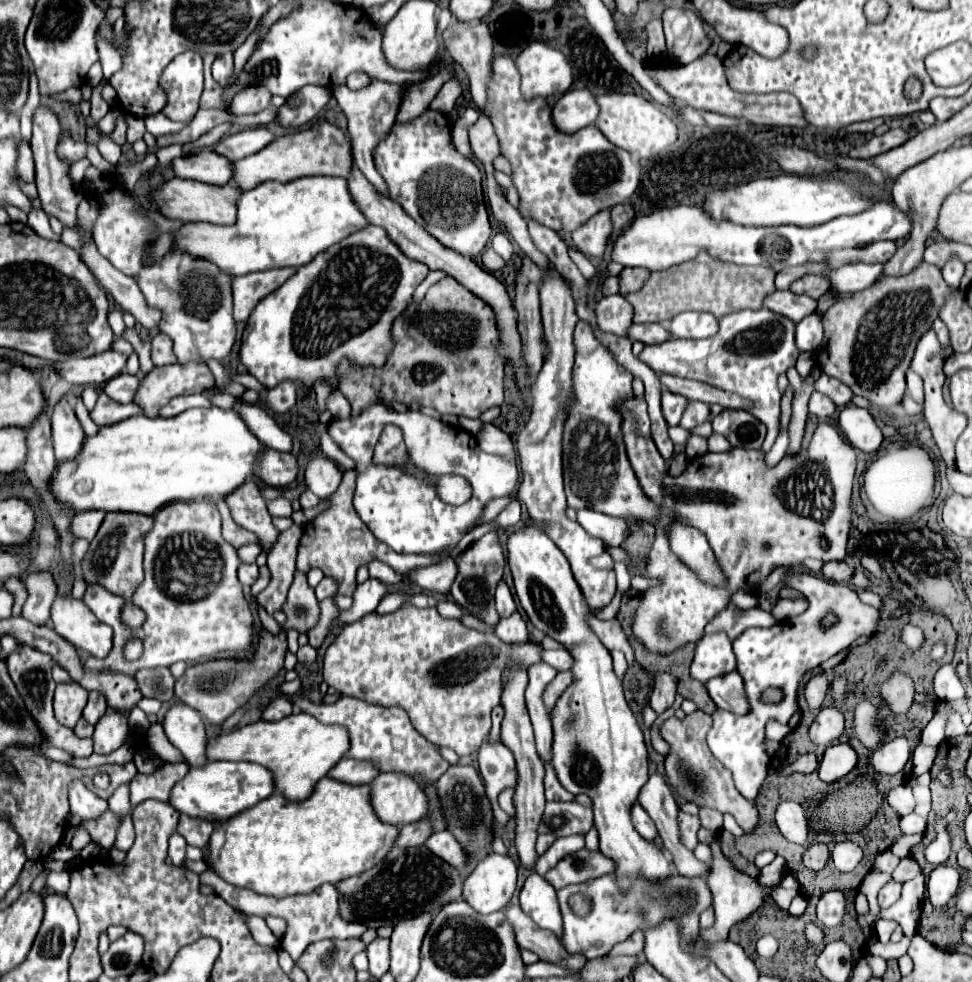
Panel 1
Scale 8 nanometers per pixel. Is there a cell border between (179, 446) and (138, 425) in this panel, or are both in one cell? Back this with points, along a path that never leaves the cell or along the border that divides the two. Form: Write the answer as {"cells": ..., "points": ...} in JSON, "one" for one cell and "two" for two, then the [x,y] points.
{"cells":"one","points":[[159,437]]}

